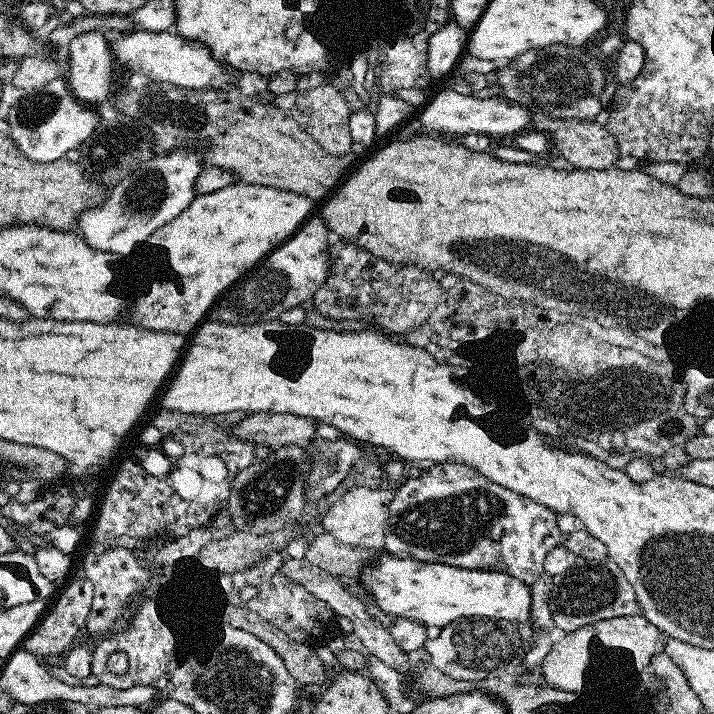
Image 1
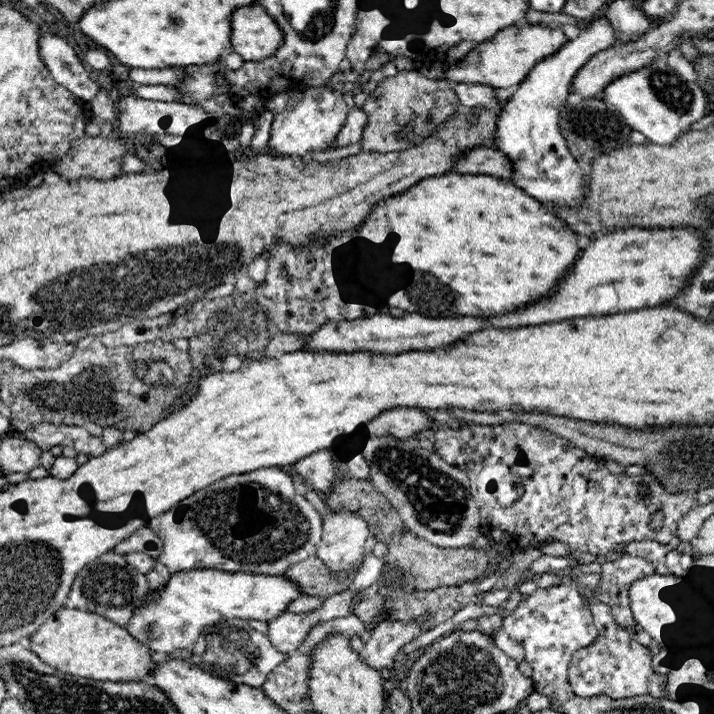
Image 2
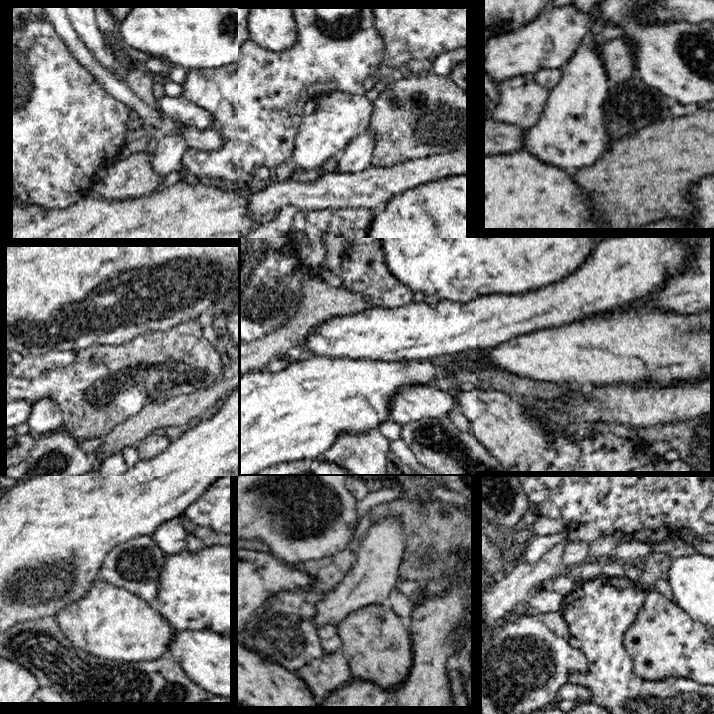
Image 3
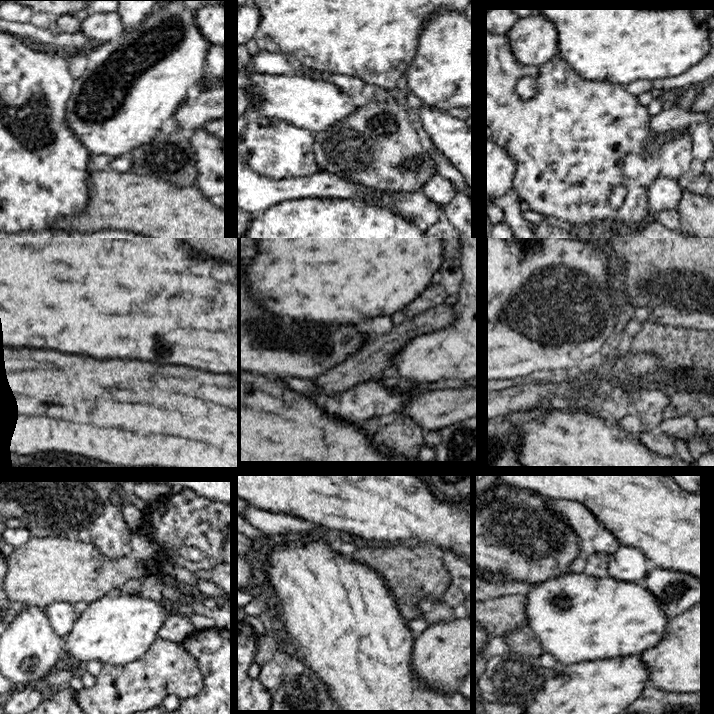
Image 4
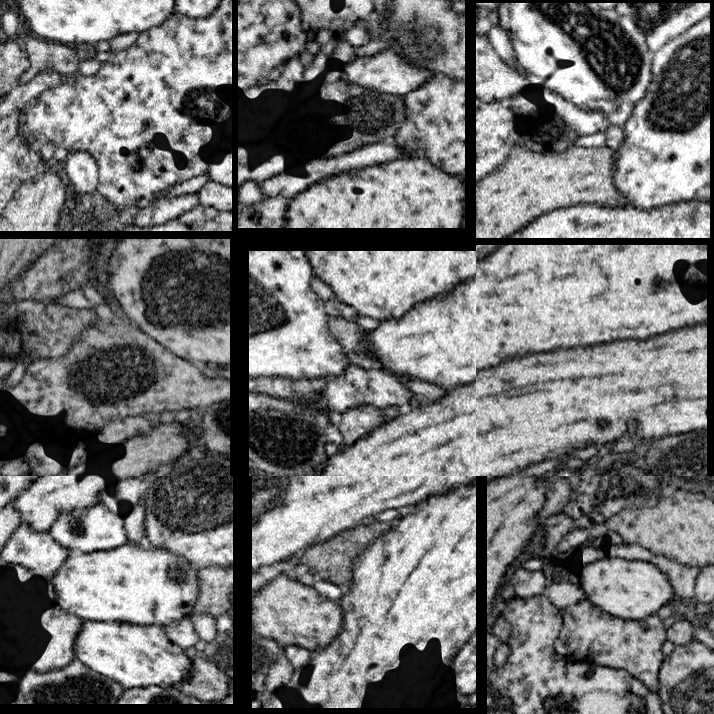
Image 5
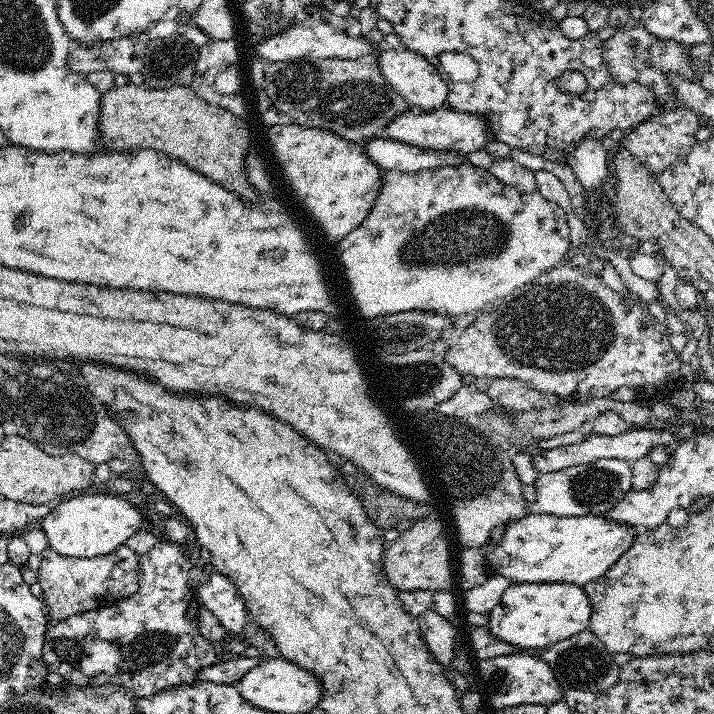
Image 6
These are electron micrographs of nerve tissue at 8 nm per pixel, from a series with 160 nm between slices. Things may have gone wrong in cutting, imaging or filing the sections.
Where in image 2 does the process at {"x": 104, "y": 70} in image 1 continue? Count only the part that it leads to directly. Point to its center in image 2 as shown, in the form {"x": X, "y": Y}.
{"x": 630, "y": 24}

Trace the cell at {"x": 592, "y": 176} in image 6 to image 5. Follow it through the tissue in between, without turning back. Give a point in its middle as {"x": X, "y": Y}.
{"x": 81, "y": 169}

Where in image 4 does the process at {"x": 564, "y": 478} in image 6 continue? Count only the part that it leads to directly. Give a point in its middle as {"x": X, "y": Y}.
{"x": 629, "y": 564}

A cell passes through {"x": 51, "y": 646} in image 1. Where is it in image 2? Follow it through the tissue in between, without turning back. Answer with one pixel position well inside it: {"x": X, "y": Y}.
{"x": 614, "y": 589}

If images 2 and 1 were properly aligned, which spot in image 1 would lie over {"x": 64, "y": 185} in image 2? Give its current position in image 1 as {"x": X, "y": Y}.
{"x": 642, "y": 180}

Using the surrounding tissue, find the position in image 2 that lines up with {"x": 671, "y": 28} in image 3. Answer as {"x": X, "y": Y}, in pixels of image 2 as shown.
{"x": 618, "y": 49}

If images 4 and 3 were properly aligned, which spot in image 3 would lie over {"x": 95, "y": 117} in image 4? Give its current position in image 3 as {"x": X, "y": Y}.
{"x": 691, "y": 63}

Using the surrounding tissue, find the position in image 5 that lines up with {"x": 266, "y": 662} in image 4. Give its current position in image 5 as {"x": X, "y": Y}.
{"x": 499, "y": 638}

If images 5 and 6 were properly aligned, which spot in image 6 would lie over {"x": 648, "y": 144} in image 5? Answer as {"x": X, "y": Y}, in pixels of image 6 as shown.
{"x": 46, "y": 81}

